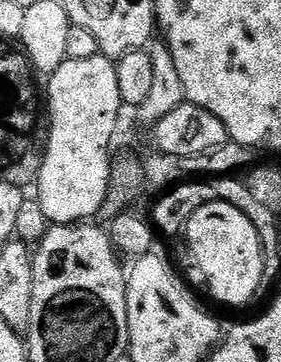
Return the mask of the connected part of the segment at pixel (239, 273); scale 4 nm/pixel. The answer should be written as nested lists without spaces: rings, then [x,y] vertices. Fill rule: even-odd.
[[[207,203],[187,222],[185,240],[197,266],[207,278],[207,287],[219,303],[227,307],[243,307],[265,283],[263,274],[263,246],[253,229],[253,221],[233,209],[228,203]]]

